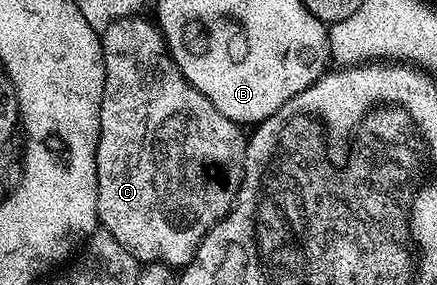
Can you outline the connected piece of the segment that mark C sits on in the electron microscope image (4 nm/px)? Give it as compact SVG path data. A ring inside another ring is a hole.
M144 16L123 18L110 24L110 28L106 28L102 32L100 39L104 57L104 91L102 92L102 112L100 113L100 135L96 141L99 225L106 232L110 232L110 236L114 236L114 240L118 240L118 244L122 244L122 248L126 248L126 252L133 254L137 262L141 264L165 262L167 266L183 268L198 252L198 244L202 244L202 240L208 235L210 228L214 228L214 224L218 224L230 212L238 188L242 184L244 157L248 144L245 131L240 131L243 129L237 123L222 116L222 112L218 112L218 108L214 108L214 104L210 104L210 100L206 100L206 96L202 96L202 92L198 92L198 88L194 88L188 83L186 76L182 76L178 64L168 52L168 45L164 42L159 29L149 19L148 22Z

